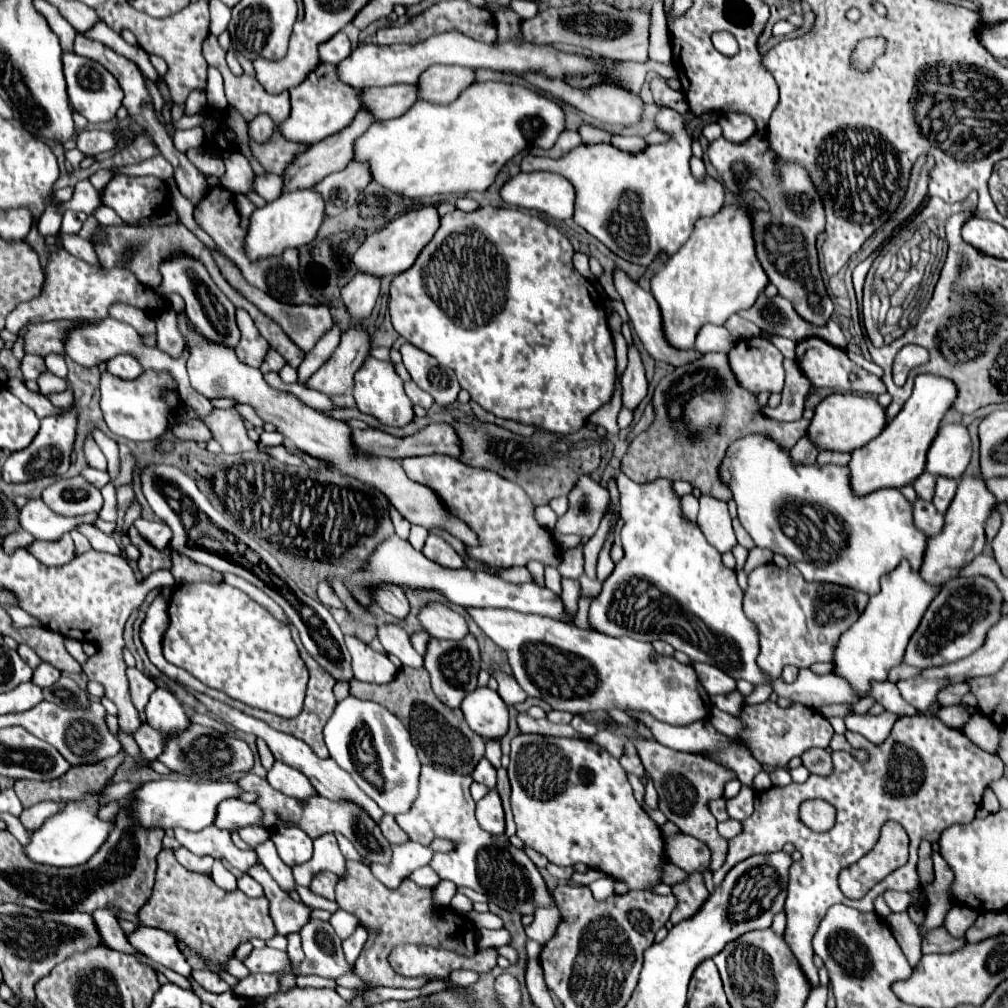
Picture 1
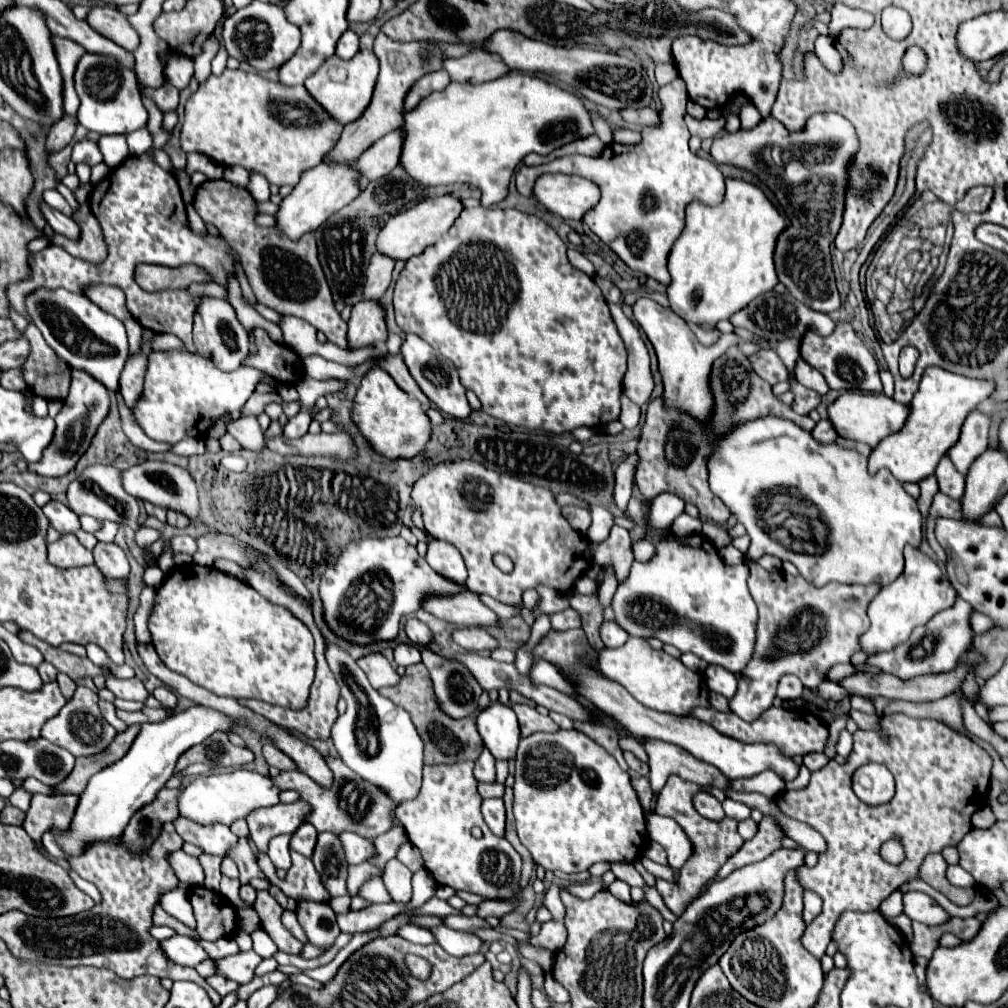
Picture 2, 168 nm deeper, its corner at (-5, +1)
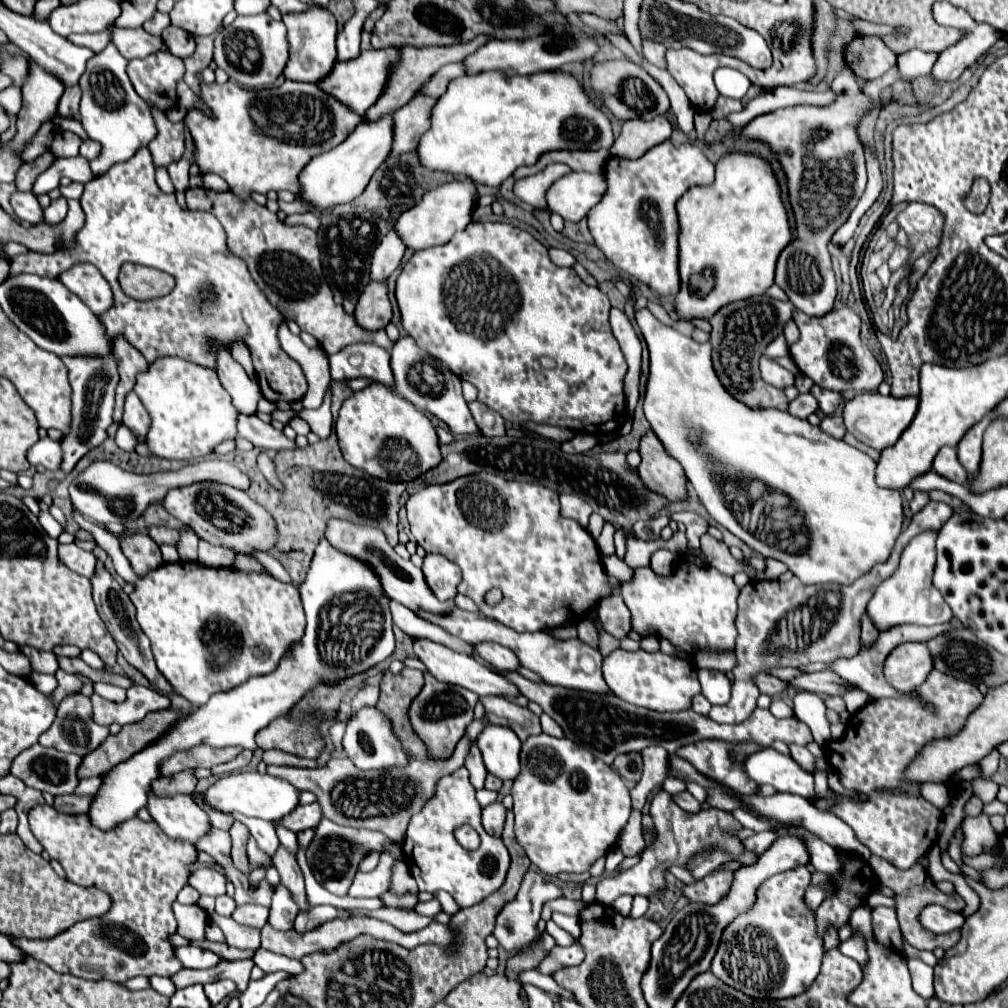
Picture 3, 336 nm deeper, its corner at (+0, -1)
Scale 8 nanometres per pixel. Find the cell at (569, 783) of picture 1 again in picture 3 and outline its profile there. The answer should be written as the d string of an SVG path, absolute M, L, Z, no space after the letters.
M549 734L529 736L523 742L521 774L513 782L511 796L515 812L515 836L525 848L529 860L549 876L559 872L587 872L597 858L605 856L617 844L617 838L631 812L629 790L611 766L569 738L553 738Z

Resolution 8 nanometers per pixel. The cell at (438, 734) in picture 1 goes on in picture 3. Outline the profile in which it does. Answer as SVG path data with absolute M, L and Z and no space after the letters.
M403 668L403 672L399 674L385 672L381 680L379 702L375 706L391 722L403 748L415 754L415 758L427 758L427 752L423 742L415 738L415 732L411 730L411 726L407 726L407 706L411 704L411 698L419 694L421 688L423 688L423 674L419 670Z

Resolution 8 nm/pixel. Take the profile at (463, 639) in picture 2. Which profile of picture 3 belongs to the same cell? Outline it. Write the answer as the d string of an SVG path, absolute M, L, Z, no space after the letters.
M485 642L485 644L479 644L475 648L475 652L487 660L491 666L495 666L497 670L501 672L513 672L517 670L521 664L519 664L519 658L515 656L513 650L509 648L503 648L499 644L493 644L493 642Z

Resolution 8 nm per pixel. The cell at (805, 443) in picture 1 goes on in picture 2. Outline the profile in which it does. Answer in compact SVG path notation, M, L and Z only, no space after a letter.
M820 420L816 426L814 426L814 430L812 430L812 438L816 440L816 442L820 442L820 444L832 444L834 440L836 440L836 430L832 428L832 424L830 424L830 420Z

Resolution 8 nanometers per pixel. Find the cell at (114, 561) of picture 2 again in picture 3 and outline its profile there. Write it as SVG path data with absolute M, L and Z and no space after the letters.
M99 562L99 574L95 574L95 578L91 580L93 584L93 600L95 600L95 606L97 606L97 612L101 616L101 620L105 622L111 638L115 640L119 652L123 654L123 658L135 666L139 672L145 674L145 678L157 686L161 692L173 692L171 690L171 684L163 678L163 674L159 674L157 666L155 666L155 660L153 660L153 652L151 652L151 644L149 644L149 638L143 634L143 630L139 630L139 624L135 620L135 606L131 604L129 596L123 592L123 588L117 584L117 580L105 570L105 566Z

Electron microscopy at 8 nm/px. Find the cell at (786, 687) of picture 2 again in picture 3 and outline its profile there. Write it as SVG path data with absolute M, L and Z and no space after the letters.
M757 674L753 678L753 682L759 688L759 692L767 694L767 696L779 696L783 692L783 688L785 688L783 680L779 680L775 676L769 676L769 674Z

